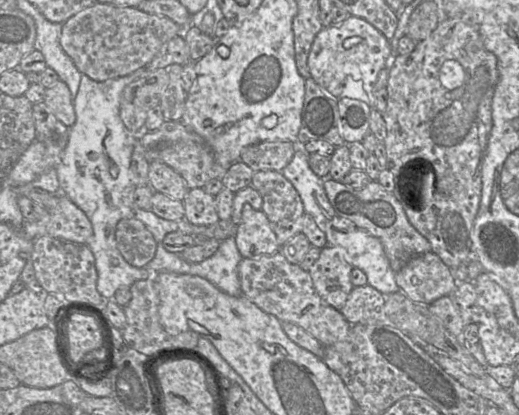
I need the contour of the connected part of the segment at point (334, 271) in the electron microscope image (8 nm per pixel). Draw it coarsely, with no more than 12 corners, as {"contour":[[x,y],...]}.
{"contour":[[321,248],[309,274],[322,300],[340,310],[354,269]]}

